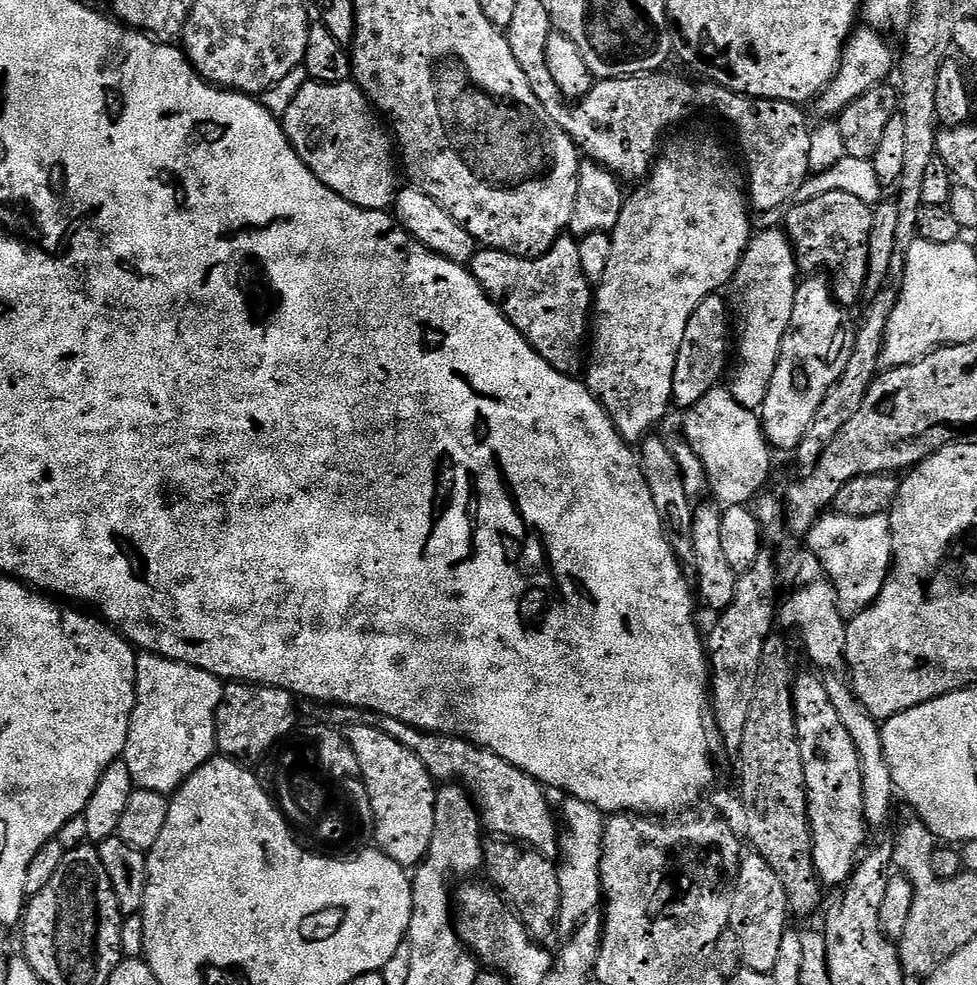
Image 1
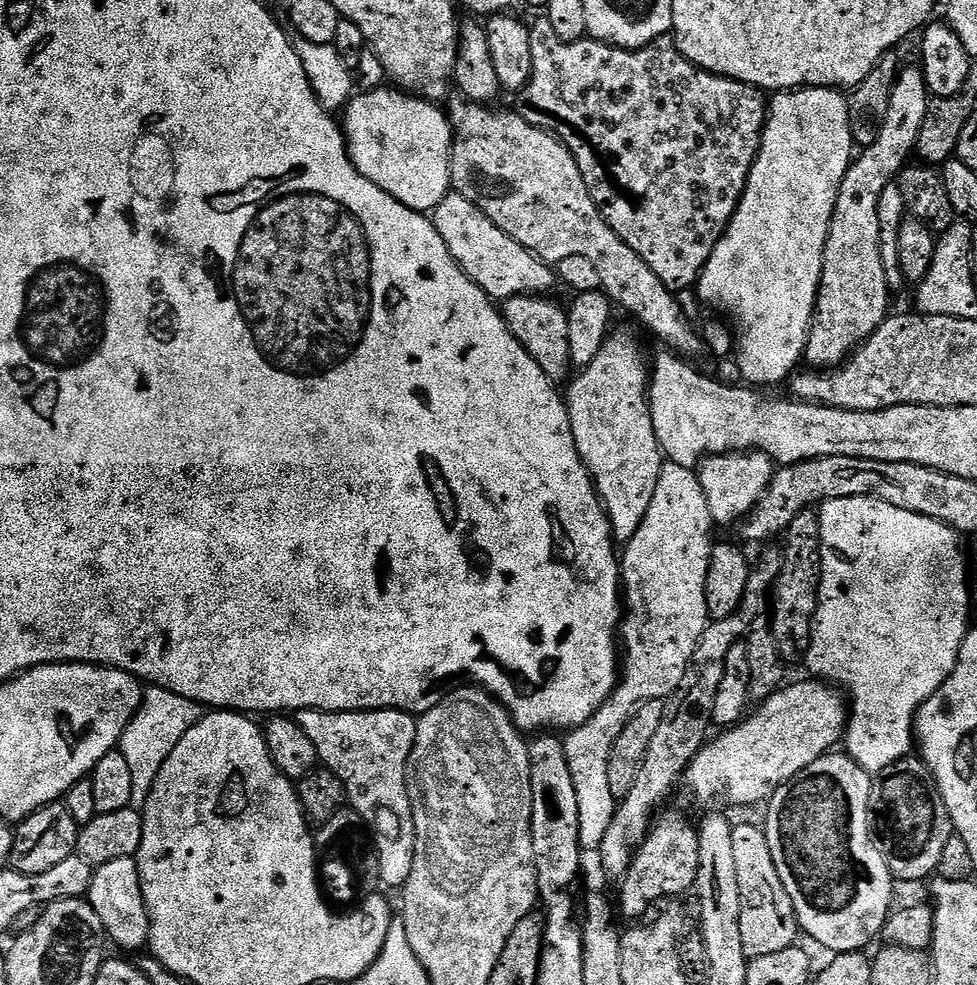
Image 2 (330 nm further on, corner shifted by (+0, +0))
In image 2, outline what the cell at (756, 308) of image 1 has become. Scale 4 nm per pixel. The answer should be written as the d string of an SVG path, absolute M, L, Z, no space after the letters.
M801 88L789 90L771 97L767 105L768 118L764 126L764 137L760 140L760 152L756 155L754 166L748 175L748 185L740 205L736 207L734 218L724 231L724 237L714 246L714 254L700 271L698 289L700 296L712 308L717 308L725 317L733 316L736 319L735 327L738 329L738 347L734 352L734 360L740 363L740 372L745 376L747 383L752 386L768 386L764 384L780 384L789 379L797 371L796 363L804 356L804 347L808 345L808 330L812 326L812 315L816 312L816 295L820 289L820 275L824 261L824 247L828 237L828 227L832 221L832 211L842 186L842 178L846 174L849 164L854 159L854 141L850 122L848 121L848 102L839 91L831 88Z

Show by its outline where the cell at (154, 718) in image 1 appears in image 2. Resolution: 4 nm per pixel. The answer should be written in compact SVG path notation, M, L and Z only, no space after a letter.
M148 686L143 689L140 697L140 709L126 726L118 745L119 752L130 765L134 785L133 808L143 809L150 790L154 786L154 778L158 774L158 770L162 770L162 762L166 762L166 758L170 758L170 750L174 750L174 746L178 746L178 742L182 742L186 730L190 730L190 726L198 723L201 715L201 705L196 704L190 698L182 698L178 694L174 694L169 688Z

